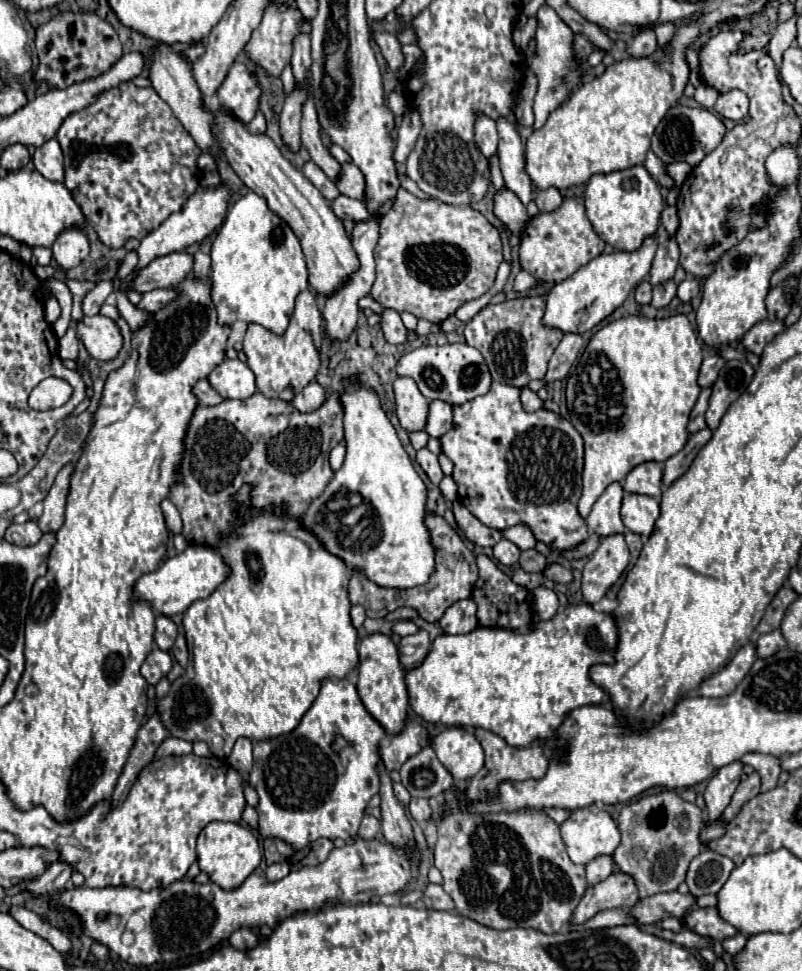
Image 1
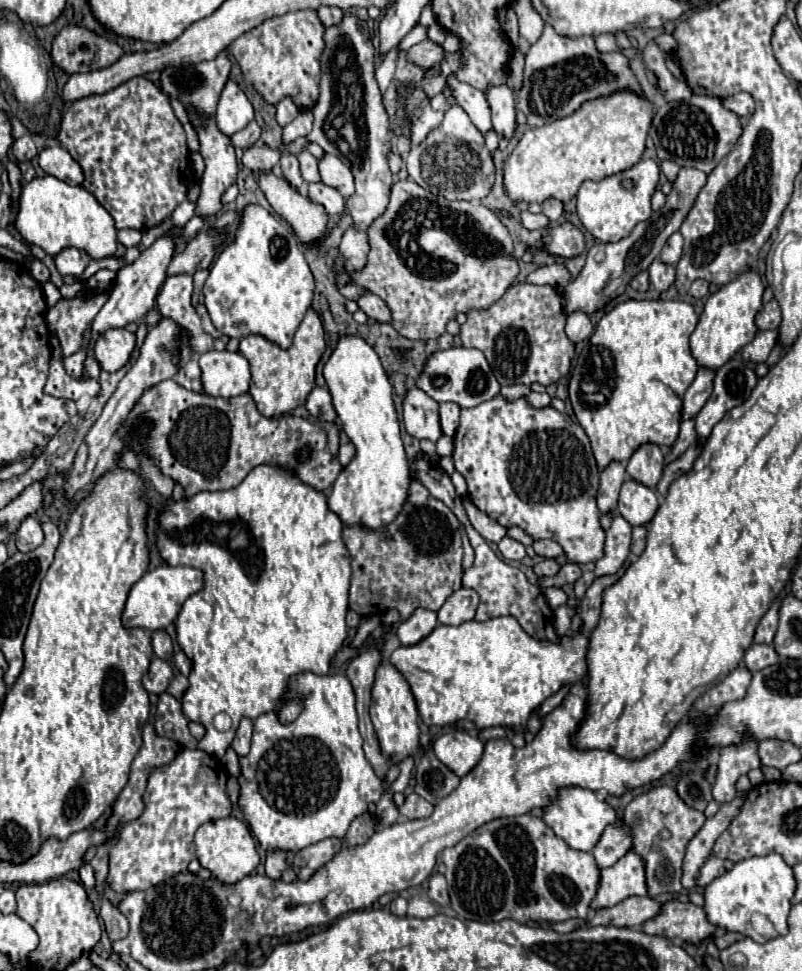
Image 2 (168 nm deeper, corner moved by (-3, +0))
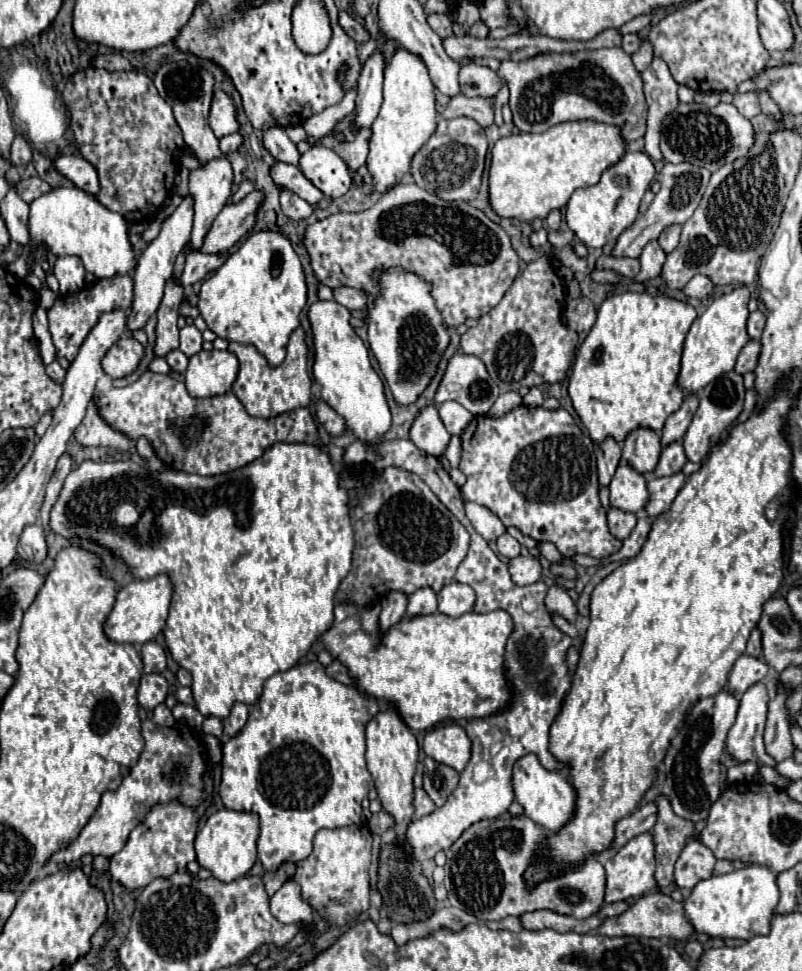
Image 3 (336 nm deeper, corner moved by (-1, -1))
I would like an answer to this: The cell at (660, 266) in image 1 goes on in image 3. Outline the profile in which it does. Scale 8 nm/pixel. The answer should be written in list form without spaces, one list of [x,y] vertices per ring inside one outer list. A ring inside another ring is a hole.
[[[671,224],[669,228],[665,228],[665,232],[661,232],[659,236],[659,244],[665,252],[671,252],[677,242],[679,242],[679,236],[681,236],[681,226],[679,224]]]

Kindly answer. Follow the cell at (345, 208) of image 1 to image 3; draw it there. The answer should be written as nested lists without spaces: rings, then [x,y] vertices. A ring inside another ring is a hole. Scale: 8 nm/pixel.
[[[275,162],[273,168],[269,170],[273,184],[279,190],[289,190],[293,194],[297,194],[299,198],[307,200],[311,206],[317,206],[323,198],[323,192],[319,188],[315,188],[297,166],[285,164],[285,162]]]

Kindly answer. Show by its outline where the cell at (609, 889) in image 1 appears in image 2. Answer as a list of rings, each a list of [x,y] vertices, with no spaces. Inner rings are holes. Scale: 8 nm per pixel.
[[[633,851],[623,855],[613,867],[601,871],[599,889],[591,901],[591,909],[597,911],[603,907],[613,907],[631,895],[647,895],[643,861]]]

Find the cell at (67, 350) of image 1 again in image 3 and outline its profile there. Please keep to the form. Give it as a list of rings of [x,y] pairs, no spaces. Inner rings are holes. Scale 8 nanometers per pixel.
[[[115,276],[109,280],[97,280],[91,286],[83,288],[75,294],[59,296],[55,300],[55,304],[47,310],[49,332],[53,336],[57,356],[63,356],[69,362],[73,362],[83,340],[91,332],[91,328],[97,324],[99,316],[105,312],[111,312],[111,310],[129,310],[131,302],[133,302],[133,278],[131,276]]]

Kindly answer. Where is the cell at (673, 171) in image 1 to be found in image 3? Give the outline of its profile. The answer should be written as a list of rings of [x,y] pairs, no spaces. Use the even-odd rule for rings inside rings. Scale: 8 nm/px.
[[[653,58],[651,66],[641,74],[645,82],[645,96],[649,104],[647,114],[647,132],[645,132],[645,152],[653,160],[663,160],[659,150],[659,130],[663,118],[677,108],[677,88],[679,84],[673,80],[669,66],[661,58]]]

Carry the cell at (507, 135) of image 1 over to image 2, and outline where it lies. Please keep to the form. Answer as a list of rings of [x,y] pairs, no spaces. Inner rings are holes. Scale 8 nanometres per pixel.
[[[503,85],[503,87],[491,87],[489,93],[487,93],[487,101],[491,105],[491,119],[493,119],[493,127],[495,127],[495,133],[501,137],[501,139],[511,139],[515,135],[515,127],[517,127],[517,121],[515,121],[515,95],[513,91]]]

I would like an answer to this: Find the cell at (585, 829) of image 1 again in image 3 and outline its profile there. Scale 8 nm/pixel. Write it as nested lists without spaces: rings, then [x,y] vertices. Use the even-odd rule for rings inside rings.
[[[525,754],[513,764],[513,780],[511,782],[513,782],[515,800],[523,806],[525,816],[531,818],[535,824],[543,826],[549,832],[557,832],[557,828],[561,828],[561,824],[571,820],[575,792],[563,770],[549,772],[541,766],[541,762],[535,754]]]

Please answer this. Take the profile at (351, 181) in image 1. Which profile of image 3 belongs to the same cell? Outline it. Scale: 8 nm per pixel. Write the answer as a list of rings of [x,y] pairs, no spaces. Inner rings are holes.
[[[313,146],[301,154],[297,166],[327,198],[343,196],[351,186],[347,164],[329,148]]]

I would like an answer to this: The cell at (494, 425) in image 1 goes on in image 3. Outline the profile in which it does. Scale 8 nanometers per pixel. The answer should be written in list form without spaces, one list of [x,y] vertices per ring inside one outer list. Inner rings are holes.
[[[519,406],[503,418],[477,416],[465,428],[461,440],[463,456],[459,468],[467,476],[467,482],[461,486],[463,500],[487,506],[505,526],[515,526],[537,542],[553,542],[565,558],[573,554],[607,558],[621,548],[621,540],[611,536],[607,528],[607,512],[597,502],[595,442],[583,434],[567,410]]]

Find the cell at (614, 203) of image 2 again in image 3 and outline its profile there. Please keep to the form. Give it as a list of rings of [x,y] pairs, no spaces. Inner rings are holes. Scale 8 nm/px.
[[[627,150],[619,158],[619,162],[615,162],[603,172],[601,180],[595,186],[579,188],[573,192],[565,208],[567,226],[575,232],[575,236],[585,246],[591,246],[591,248],[601,248],[617,240],[617,236],[625,228],[629,228],[639,216],[639,204],[653,178],[655,178],[655,168],[653,168],[651,158],[645,152]]]

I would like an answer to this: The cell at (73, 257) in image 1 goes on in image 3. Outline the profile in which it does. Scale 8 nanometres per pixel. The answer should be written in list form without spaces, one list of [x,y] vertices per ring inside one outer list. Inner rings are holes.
[[[77,256],[59,258],[53,266],[53,274],[59,280],[59,292],[75,294],[85,286],[85,268]]]

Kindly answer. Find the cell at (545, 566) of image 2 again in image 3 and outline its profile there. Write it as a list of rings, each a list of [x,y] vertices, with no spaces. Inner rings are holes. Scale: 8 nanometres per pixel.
[[[515,556],[509,560],[509,574],[517,586],[527,586],[541,578],[541,564],[533,556]]]

